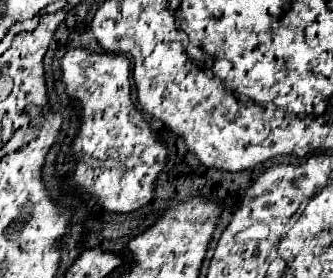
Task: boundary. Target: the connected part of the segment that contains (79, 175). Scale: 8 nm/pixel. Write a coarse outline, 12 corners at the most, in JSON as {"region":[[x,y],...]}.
{"region":[[125,55],[61,59],[89,159],[75,183],[103,209],[151,203],[163,135],[131,101]]}

